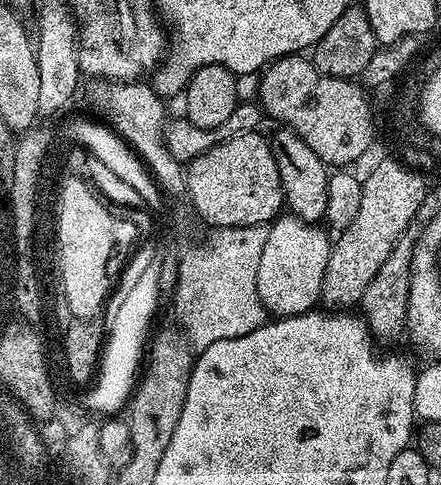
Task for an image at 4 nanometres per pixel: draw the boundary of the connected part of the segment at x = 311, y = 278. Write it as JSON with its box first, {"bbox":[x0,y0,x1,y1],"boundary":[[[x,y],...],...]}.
{"bbox":[256,216,331,319],"boundary":[[[279,216],[269,223],[268,241],[260,254],[260,268],[256,268],[256,292],[260,292],[267,315],[275,319],[291,318],[297,314],[311,313],[319,305],[331,245],[331,235],[321,225],[302,222],[293,216]]]}

